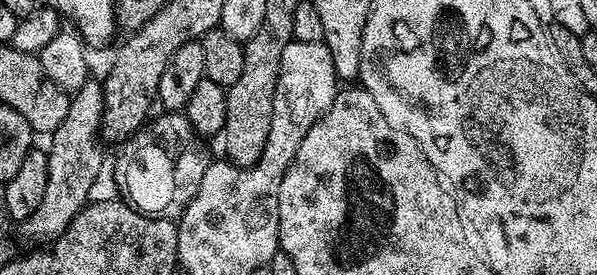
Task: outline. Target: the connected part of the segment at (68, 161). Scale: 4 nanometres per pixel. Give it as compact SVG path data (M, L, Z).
M99 82L83 83L68 100L66 118L58 129L51 132L52 144L46 147L50 177L46 177L46 194L38 209L30 213L20 224L20 231L28 239L48 239L55 241L74 217L88 203L90 185L94 177L106 166L102 144L102 124L104 122L104 88Z

